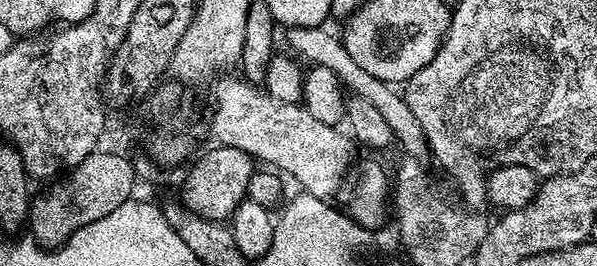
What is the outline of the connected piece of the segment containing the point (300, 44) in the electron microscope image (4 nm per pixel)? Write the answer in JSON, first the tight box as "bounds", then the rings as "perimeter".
{"bounds":[284,25,427,158],"perimeter":[[[325,25],[295,27],[294,29],[286,28],[284,30],[285,41],[294,49],[292,52],[298,58],[306,57],[310,66],[322,65],[326,69],[333,71],[341,81],[342,86],[350,94],[367,99],[387,121],[387,126],[393,132],[396,144],[401,144],[409,152],[408,156],[410,158],[420,158],[420,153],[424,154],[427,149],[425,136],[415,119],[415,115],[411,115],[411,107],[407,107],[406,98],[397,94],[393,90],[396,88],[390,82],[383,79],[375,79],[375,75],[370,75],[367,71],[363,71],[363,67],[359,67],[359,63],[355,63],[355,59],[351,59],[351,55],[347,55],[344,40],[338,34],[336,37],[335,34],[328,33],[327,30],[328,28]]]}

